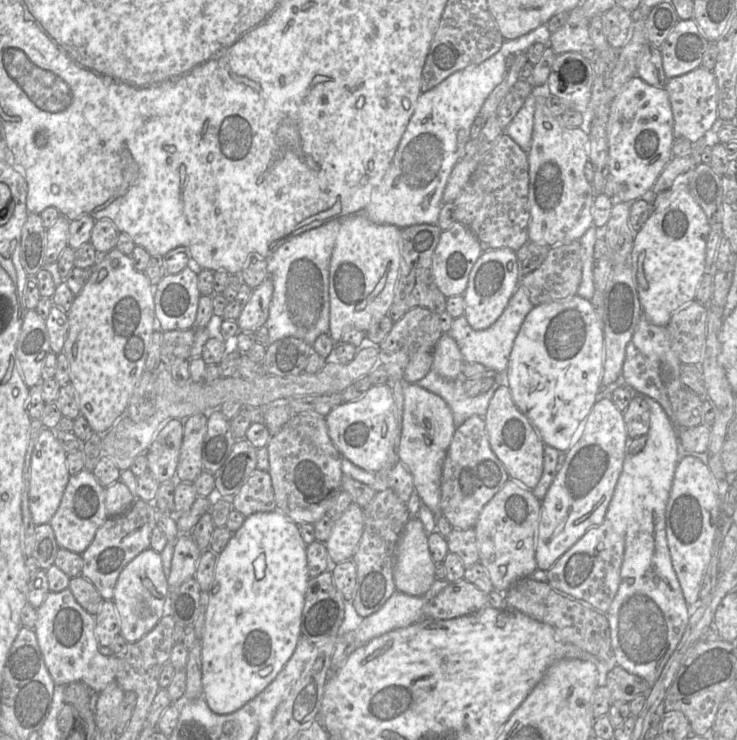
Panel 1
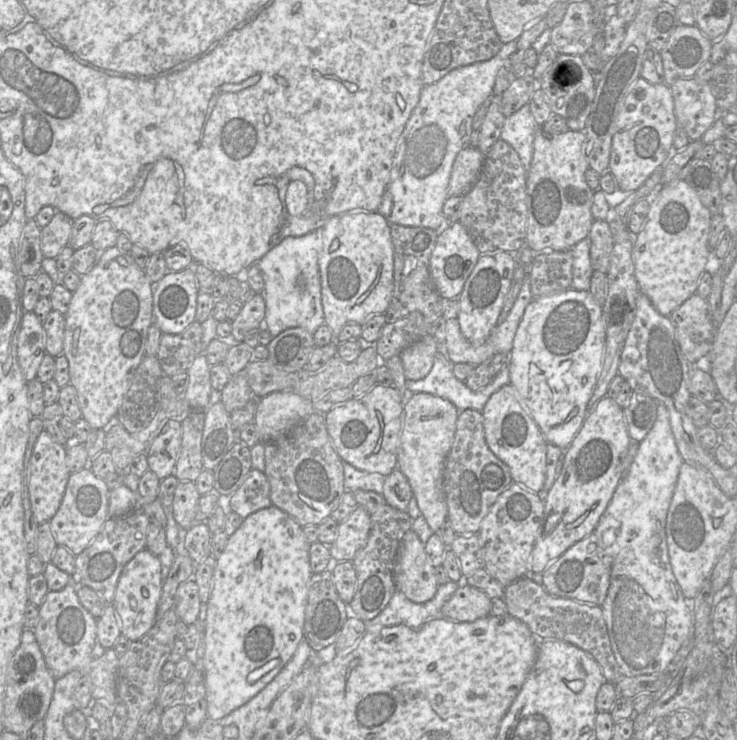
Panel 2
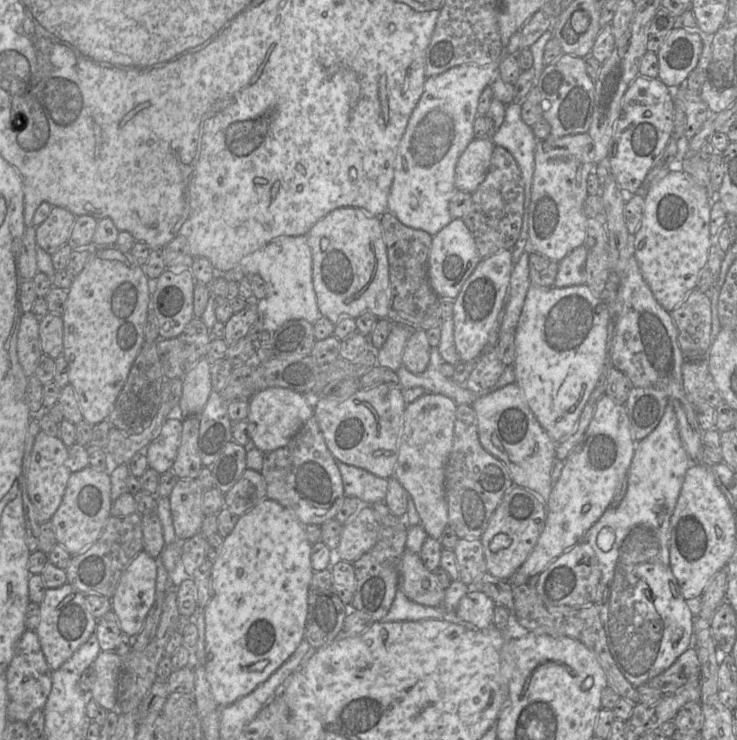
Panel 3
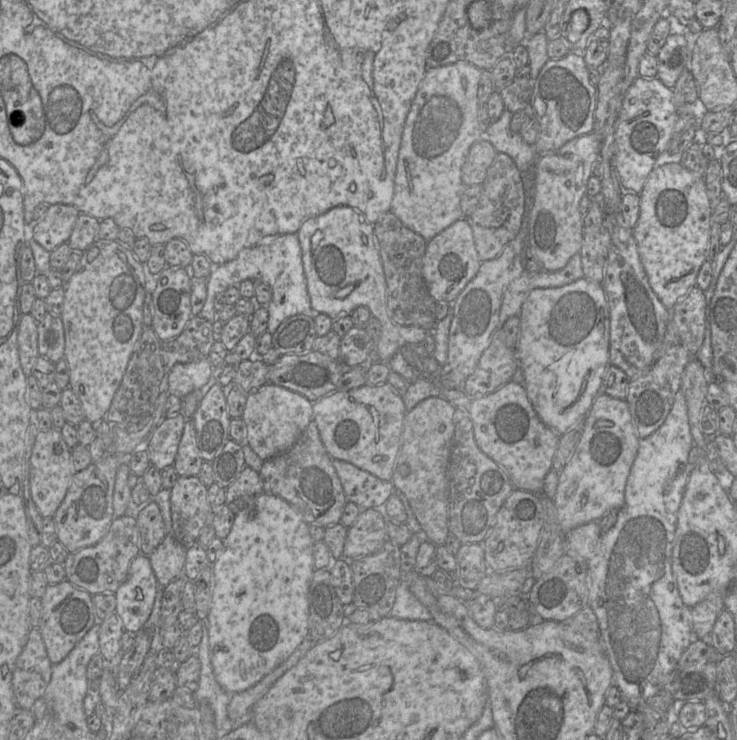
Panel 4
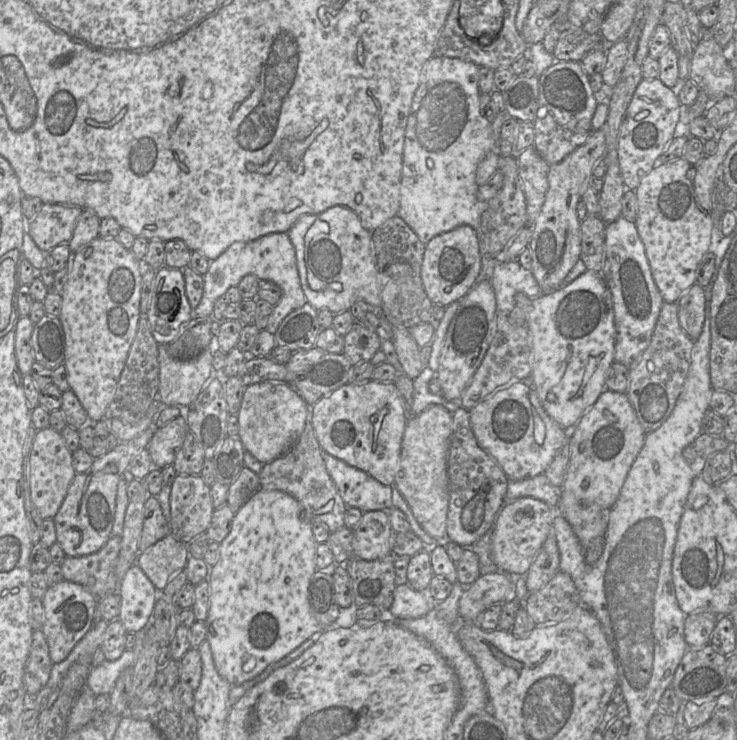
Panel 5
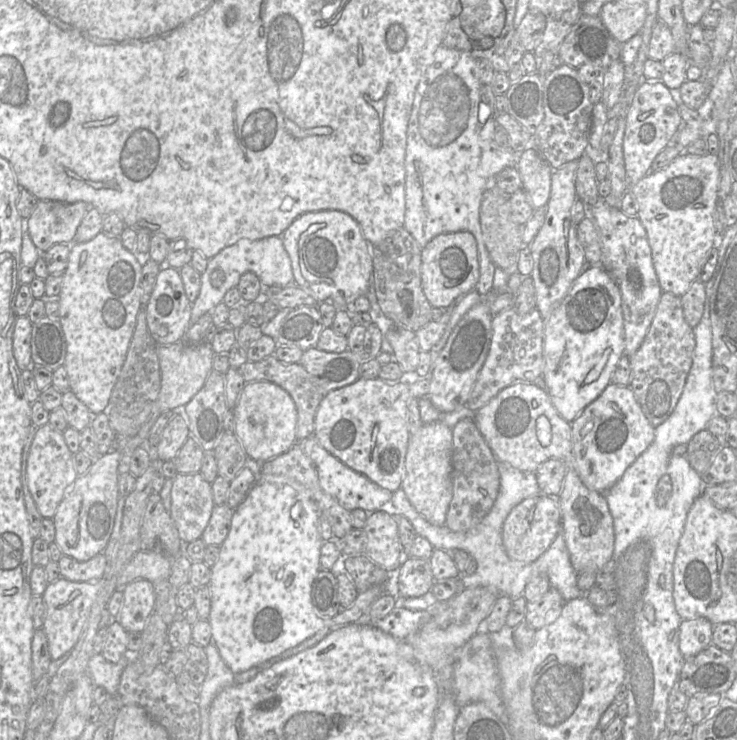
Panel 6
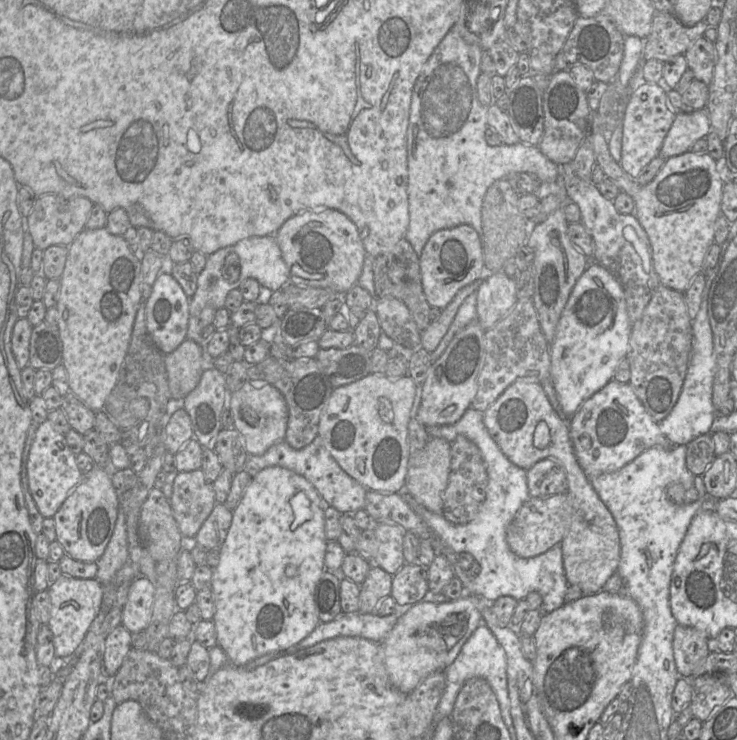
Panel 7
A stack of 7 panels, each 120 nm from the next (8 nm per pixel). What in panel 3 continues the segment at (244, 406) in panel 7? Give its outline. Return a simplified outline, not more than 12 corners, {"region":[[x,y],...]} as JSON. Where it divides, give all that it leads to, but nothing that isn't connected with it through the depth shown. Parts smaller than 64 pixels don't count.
{"region":[[258,391],[247,420],[263,453],[286,446],[314,415],[310,396]]}

